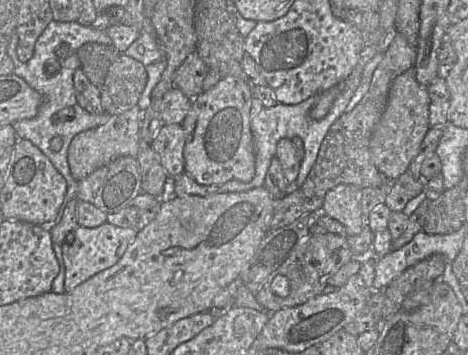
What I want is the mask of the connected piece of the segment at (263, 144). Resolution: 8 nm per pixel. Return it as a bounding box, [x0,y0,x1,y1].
[216,63,364,193]

